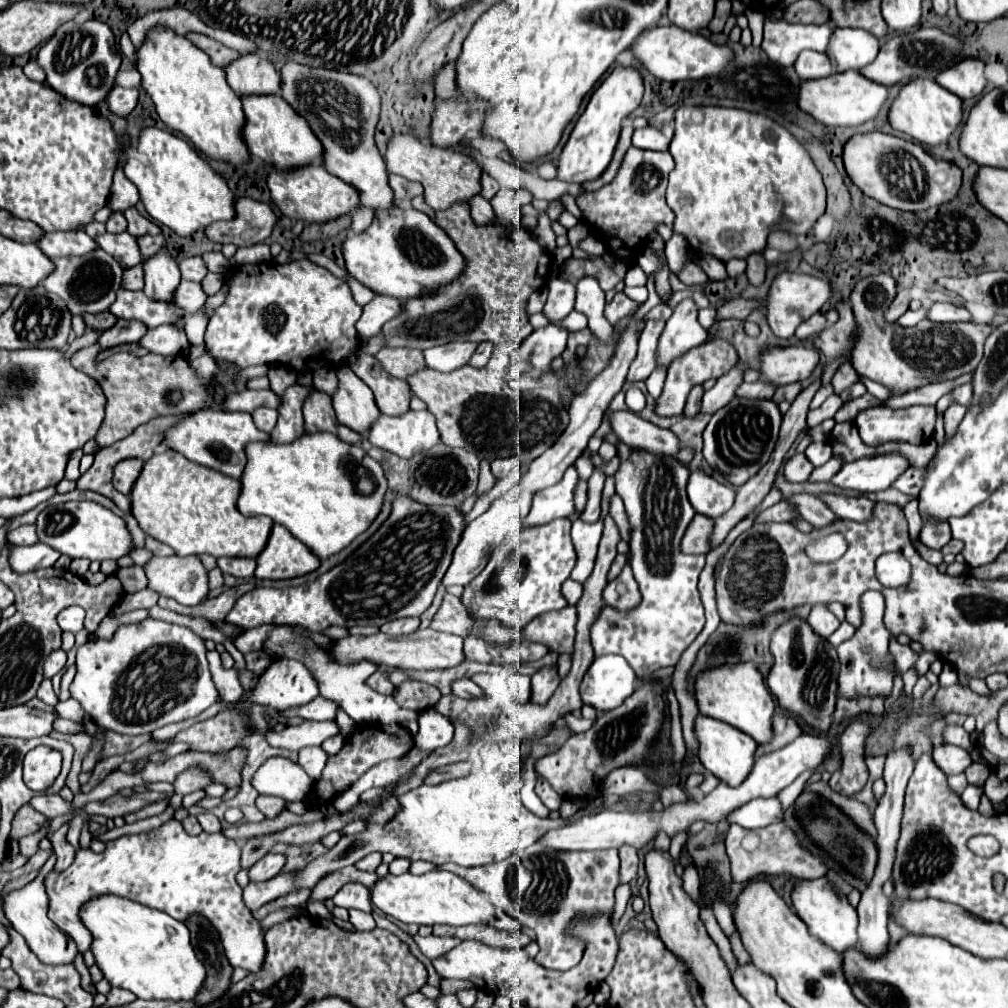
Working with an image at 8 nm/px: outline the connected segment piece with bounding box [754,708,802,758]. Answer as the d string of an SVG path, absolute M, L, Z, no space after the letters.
M776 708L774 720L772 720L772 740L758 744L754 758L760 758L764 754L770 754L774 750L780 750L782 746L786 746L788 742L792 742L794 738L798 738L802 734L796 718L792 714L786 714L784 710Z

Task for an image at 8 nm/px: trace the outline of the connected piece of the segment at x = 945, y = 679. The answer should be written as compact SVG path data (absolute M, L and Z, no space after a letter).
M944 664L944 670L940 674L940 686L952 686L958 682L958 674L954 670L954 666L950 664Z

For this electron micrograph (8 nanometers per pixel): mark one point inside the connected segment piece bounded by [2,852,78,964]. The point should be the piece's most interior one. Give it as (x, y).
(25, 909)

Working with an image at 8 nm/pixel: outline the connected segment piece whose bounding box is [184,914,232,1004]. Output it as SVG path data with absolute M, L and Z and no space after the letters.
M190 914L184 924L190 930L194 952L206 968L202 990L198 992L198 998L194 1000L198 1004L208 1004L214 998L220 998L224 990L228 990L230 978L232 978L232 966L224 956L220 934L210 924L208 918L204 918L202 914Z

